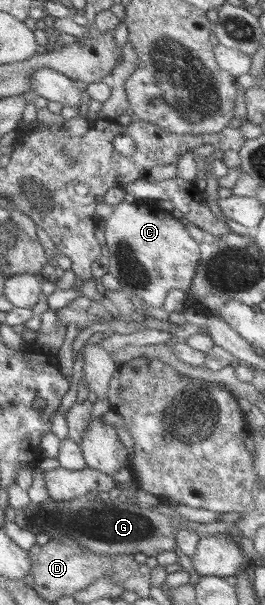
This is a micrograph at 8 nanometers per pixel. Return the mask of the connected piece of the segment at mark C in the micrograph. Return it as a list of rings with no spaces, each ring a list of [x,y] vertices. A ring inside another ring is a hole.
[[[122,202],[114,209],[114,213],[107,219],[105,238],[112,254],[109,258],[109,273],[119,281],[122,291],[130,296],[142,298],[152,307],[162,308],[170,291],[178,289],[188,293],[194,285],[198,269],[201,268],[203,252],[200,251],[200,243],[190,235],[187,221],[175,212],[165,211],[152,202],[147,205]]]

